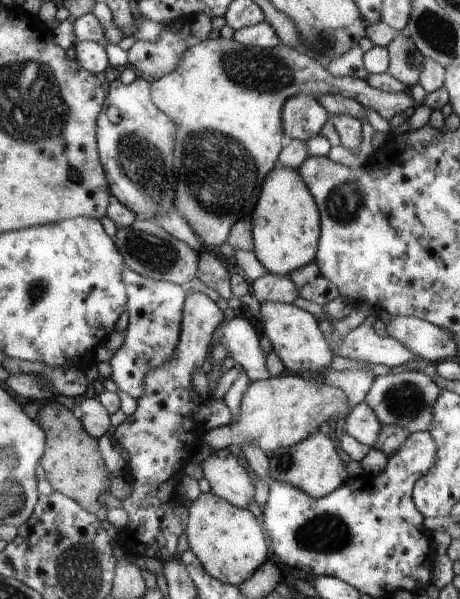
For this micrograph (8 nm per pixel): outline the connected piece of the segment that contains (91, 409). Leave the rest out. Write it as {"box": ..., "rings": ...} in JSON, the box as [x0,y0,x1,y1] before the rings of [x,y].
{"box":[73,397,110,440],"rings":[[[98,397],[83,400],[73,408],[73,414],[83,423],[84,429],[88,431],[93,438],[99,440],[104,434],[108,434],[110,423],[110,414],[99,402]]]}

